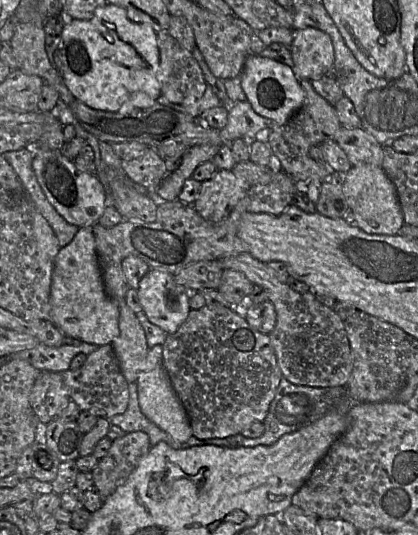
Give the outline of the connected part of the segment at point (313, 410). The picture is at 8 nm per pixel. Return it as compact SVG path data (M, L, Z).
M282 376L280 383L276 389L275 396L269 406L267 415L263 421L265 431L258 438L248 438L241 433L224 438L199 439L194 436L189 438L186 442L178 442L173 439L168 433L165 435L168 443L173 447L180 449L189 448L200 445L215 445L221 447L254 447L254 446L268 446L277 442L282 436L293 433L313 422L319 420L331 411L340 403L350 406L352 402L346 397L346 388L343 386L334 387L312 387L296 385L288 381Z

